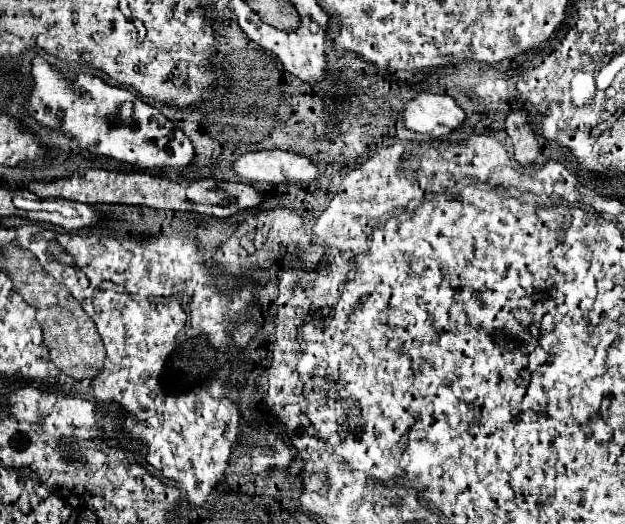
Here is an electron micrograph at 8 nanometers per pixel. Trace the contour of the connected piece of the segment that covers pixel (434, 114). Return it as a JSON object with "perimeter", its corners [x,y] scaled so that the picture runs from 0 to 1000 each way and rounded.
{"perimeter":[[[674,176],[667,187],[648,195],[645,233],[654,248],[670,256],[690,256],[696,263],[734,244],[744,229],[744,214],[718,179]]]}

